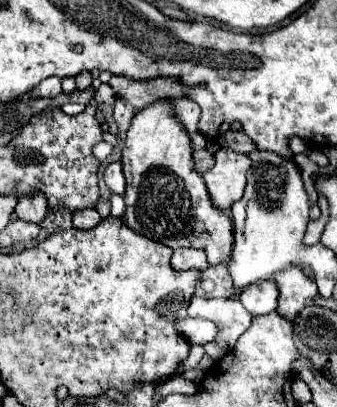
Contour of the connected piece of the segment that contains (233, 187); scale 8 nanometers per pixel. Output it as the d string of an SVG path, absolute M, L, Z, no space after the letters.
M230 149L216 151L216 165L204 173L208 193L216 207L228 211L234 201L240 199L246 187L246 171L252 159L244 153L234 153Z

